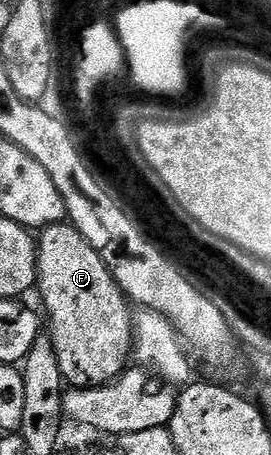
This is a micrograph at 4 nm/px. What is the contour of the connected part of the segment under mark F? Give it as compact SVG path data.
M70 222L54 223L52 227L42 228L37 235L39 253L39 277L37 291L43 294L43 307L51 318L51 339L53 350L59 359L60 371L64 380L71 385L90 385L101 387L113 383L124 374L129 359L129 315L123 308L123 290L115 284L111 268L95 252L93 245L81 237L81 233Z

